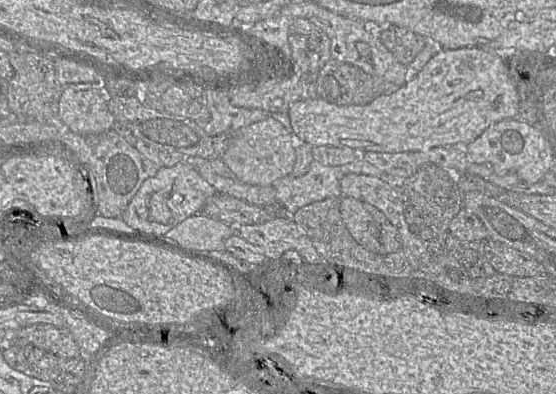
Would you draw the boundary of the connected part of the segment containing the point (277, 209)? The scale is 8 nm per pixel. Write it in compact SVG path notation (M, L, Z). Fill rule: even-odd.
M359 157L355 161L341 166L327 166L313 160L309 171L300 177L291 175L276 180L272 186L275 189L275 202L272 204L263 205L263 209L267 211L271 217L292 217L297 210L310 203L324 200L328 197L348 197L340 193L340 180L347 174L361 174L373 176L387 182L392 187L403 186L406 178L395 177L391 174L382 171L378 167Z

